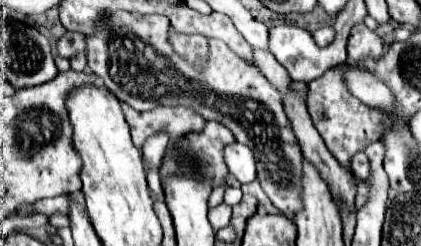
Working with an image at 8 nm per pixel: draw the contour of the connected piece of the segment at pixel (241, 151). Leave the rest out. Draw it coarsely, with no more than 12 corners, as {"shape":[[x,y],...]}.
{"shape":[[239,142],[227,146],[229,172],[241,184],[255,180],[255,158]]}

